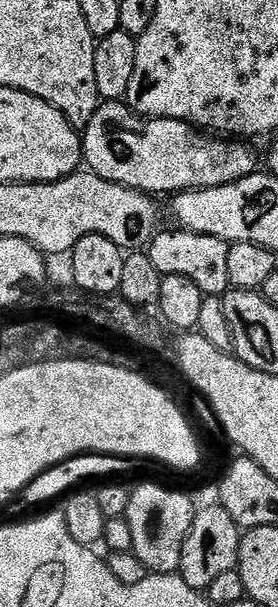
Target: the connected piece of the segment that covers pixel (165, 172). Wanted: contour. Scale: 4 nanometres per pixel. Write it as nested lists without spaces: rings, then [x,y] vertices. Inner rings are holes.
[[[104,103],[101,104],[100,110],[94,115],[94,119],[90,119],[88,125],[82,129],[82,157],[86,162],[87,168],[91,172],[96,173],[102,179],[113,181],[116,185],[125,185],[131,189],[137,189],[139,193],[147,193],[149,195],[157,195],[156,193],[168,193],[167,195],[175,195],[185,191],[194,189],[213,189],[214,187],[222,187],[223,185],[232,185],[238,179],[248,177],[250,174],[257,172],[256,153],[251,149],[251,144],[245,143],[240,139],[227,139],[223,141],[220,137],[203,137],[201,130],[195,125],[189,125],[187,121],[175,121],[174,119],[166,119],[165,117],[153,117],[151,119],[138,119],[137,114],[133,113],[124,103]]]

